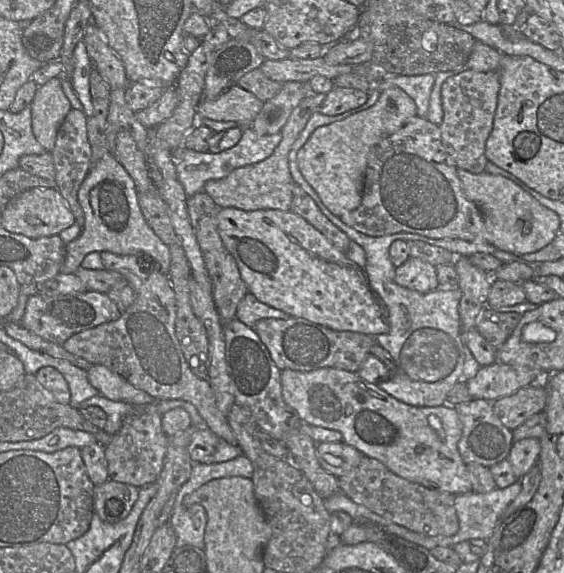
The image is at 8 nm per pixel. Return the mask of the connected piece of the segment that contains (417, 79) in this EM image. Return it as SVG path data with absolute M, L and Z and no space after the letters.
M383 73L383 80L388 80L388 88L396 86L404 90L414 100L417 107L417 115L427 118L436 74L404 76Z

